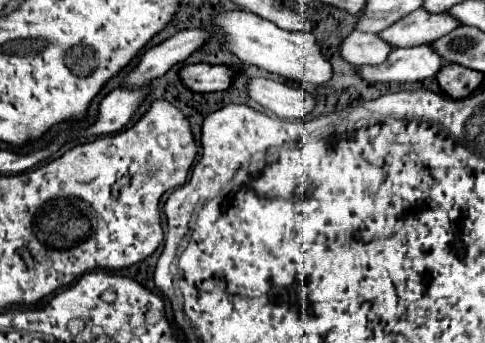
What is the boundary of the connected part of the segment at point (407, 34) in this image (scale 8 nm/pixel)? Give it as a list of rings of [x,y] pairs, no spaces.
[[[419,8],[397,20],[379,36],[389,44],[393,44],[393,48],[399,48],[399,46],[431,44],[459,26],[461,22],[451,14],[431,14],[425,8]]]

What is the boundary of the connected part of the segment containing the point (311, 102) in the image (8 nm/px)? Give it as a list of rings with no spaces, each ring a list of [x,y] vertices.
[[[267,78],[249,80],[247,92],[255,102],[259,102],[269,112],[273,112],[279,118],[289,118],[289,120],[307,118],[317,104],[315,96],[309,94],[307,90],[293,88],[289,84],[267,80]]]

